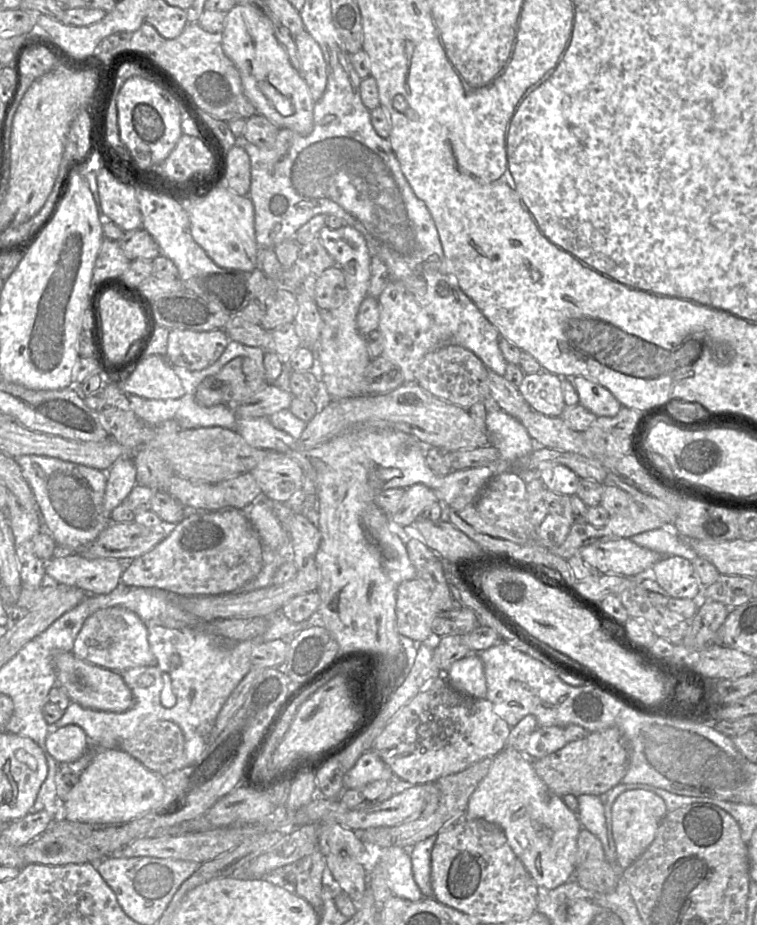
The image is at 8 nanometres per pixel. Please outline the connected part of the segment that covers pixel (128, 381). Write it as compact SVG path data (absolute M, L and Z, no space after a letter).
M159 355L144 356L127 378L113 382L128 395L147 399L177 399L186 393L173 366Z

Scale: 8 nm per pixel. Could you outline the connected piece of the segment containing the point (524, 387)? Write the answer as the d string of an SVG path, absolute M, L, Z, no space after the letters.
M542 370L525 374L517 388L534 411L545 416L560 417L566 407L561 381L560 376Z

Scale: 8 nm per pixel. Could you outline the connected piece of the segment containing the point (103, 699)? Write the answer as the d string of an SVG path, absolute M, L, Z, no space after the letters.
M71 651L57 653L52 659L52 665L57 685L65 690L72 702L84 708L121 713L134 705L132 691L118 672L78 659Z

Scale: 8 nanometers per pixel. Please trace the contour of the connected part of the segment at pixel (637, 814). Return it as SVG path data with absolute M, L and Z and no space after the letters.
M627 790L615 799L612 806L611 835L615 843L617 862L623 869L639 858L653 842L657 828L667 812L664 800L650 791Z

